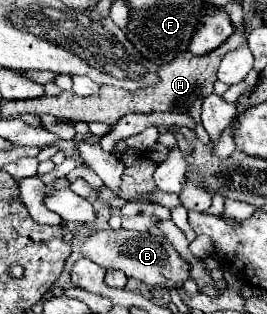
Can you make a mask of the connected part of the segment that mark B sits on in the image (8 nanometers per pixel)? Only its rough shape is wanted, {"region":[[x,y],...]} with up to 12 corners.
{"region":[[98,230],[80,252],[104,268],[180,288],[190,266],[164,236]]}

